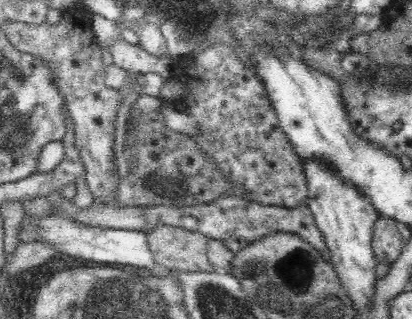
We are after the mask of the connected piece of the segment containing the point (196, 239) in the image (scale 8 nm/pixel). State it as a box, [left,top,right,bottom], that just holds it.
[146,225,215,272]

